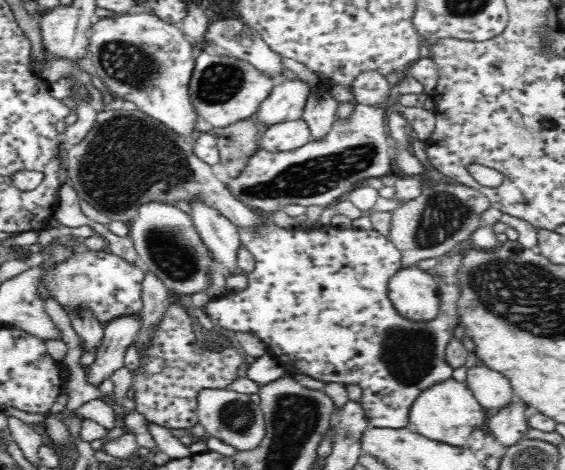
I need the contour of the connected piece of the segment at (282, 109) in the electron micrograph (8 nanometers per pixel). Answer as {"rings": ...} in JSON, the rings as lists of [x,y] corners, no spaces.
{"rings":[[[299,78],[277,81],[260,104],[256,113],[257,120],[269,126],[289,119],[301,119],[303,105],[310,89],[309,85]]]}

